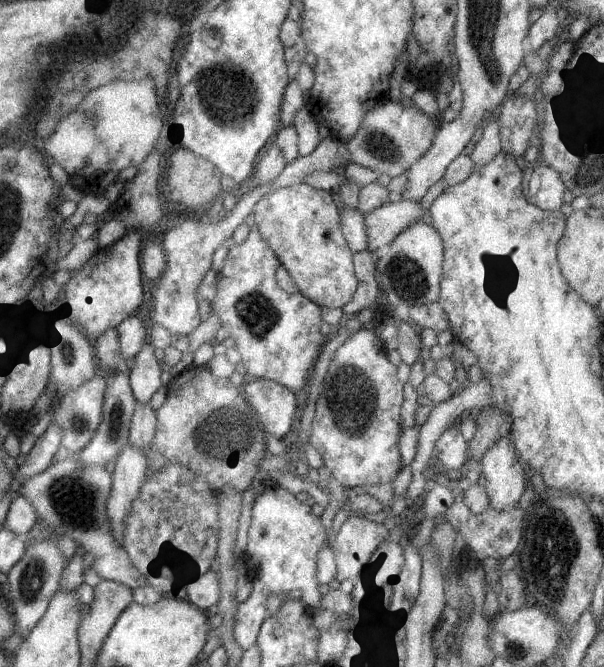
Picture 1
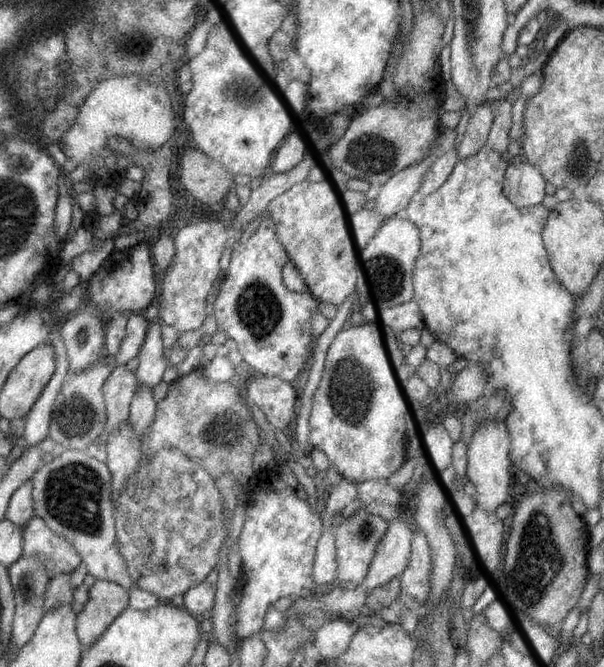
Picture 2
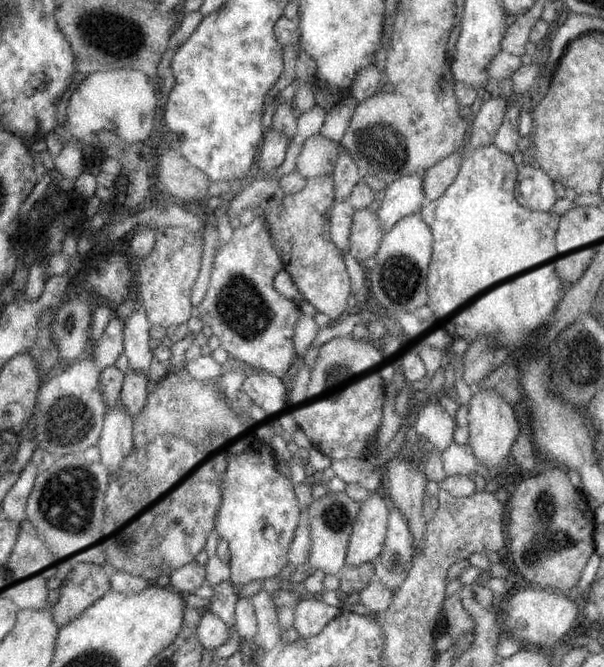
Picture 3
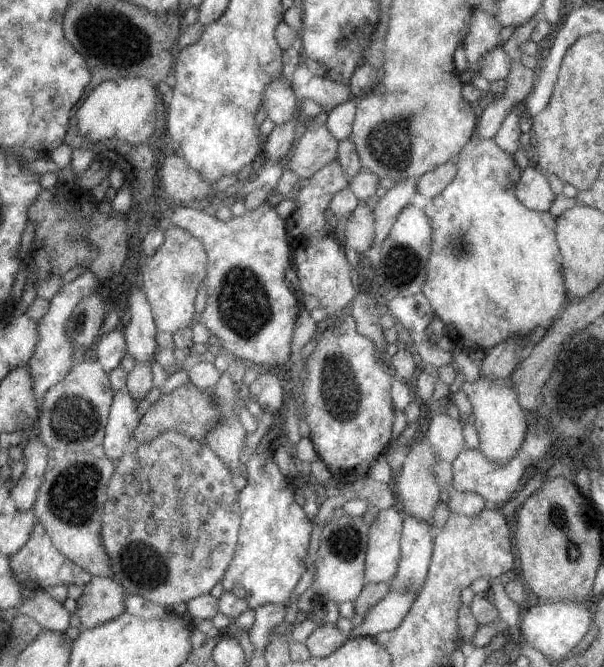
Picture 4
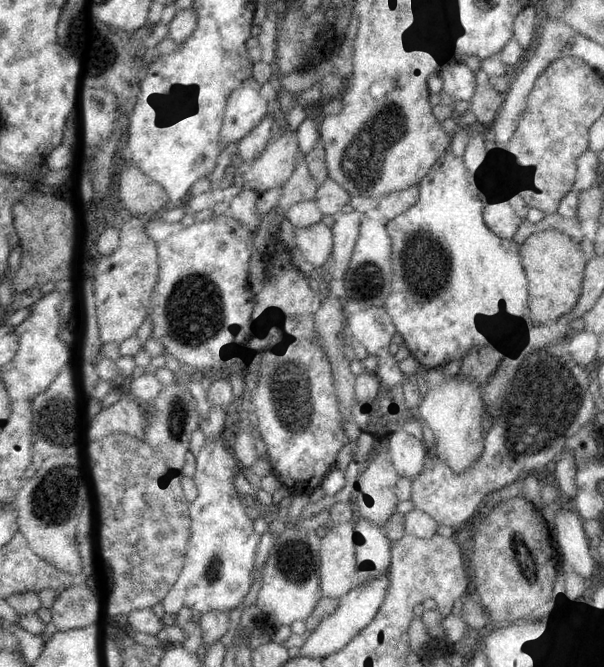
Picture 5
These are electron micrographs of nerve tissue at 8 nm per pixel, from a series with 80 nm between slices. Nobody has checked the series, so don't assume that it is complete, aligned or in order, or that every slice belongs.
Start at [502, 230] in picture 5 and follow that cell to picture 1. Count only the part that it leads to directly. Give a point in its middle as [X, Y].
[543, 186]

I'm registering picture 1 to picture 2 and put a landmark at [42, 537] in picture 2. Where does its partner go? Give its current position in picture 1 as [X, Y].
[42, 539]

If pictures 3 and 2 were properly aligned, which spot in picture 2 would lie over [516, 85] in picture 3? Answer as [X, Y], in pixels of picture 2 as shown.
[506, 87]

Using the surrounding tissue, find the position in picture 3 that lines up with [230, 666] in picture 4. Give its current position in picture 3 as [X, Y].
[217, 641]

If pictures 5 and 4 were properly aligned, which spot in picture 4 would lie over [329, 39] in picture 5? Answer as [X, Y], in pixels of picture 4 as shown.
[356, 22]

